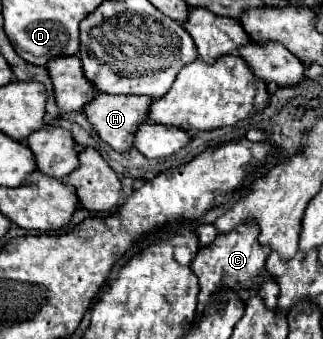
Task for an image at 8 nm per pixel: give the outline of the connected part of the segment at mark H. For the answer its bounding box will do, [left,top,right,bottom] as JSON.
[82,94,150,152]

